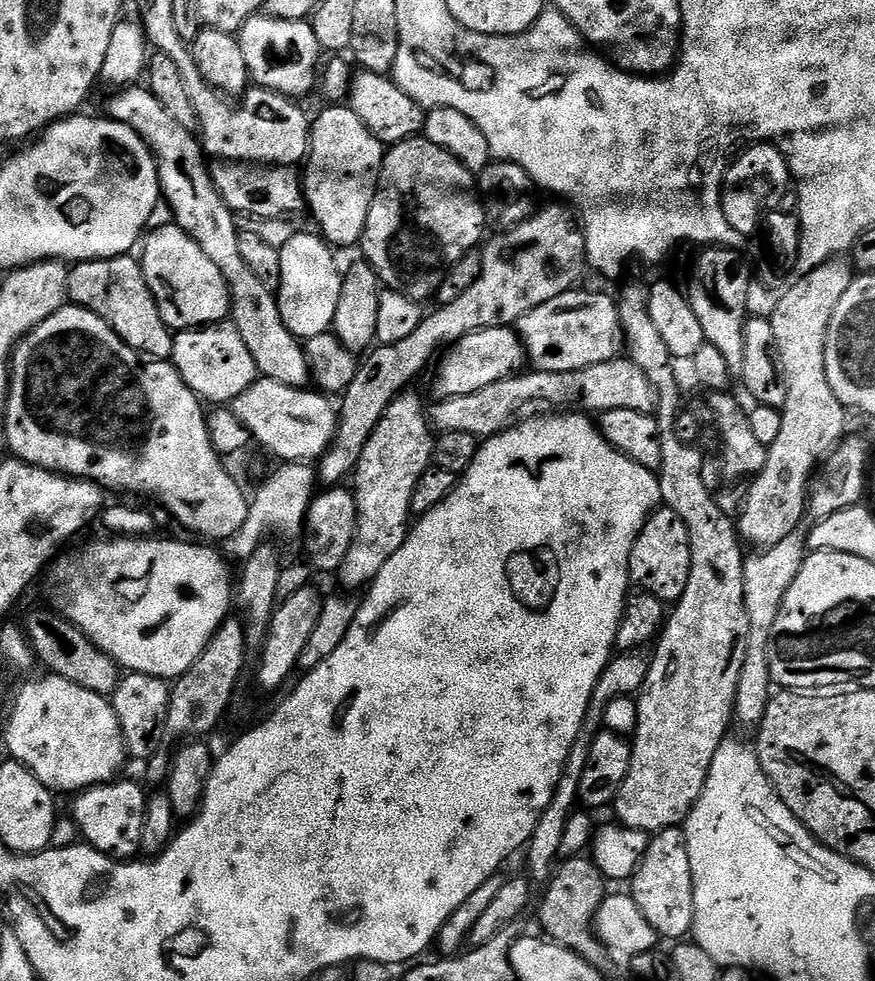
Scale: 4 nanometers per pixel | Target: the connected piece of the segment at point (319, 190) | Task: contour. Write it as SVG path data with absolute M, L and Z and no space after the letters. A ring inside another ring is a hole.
M328 106L320 117L313 119L310 124L310 139L306 167L302 172L302 187L307 211L312 211L316 219L315 227L319 229L329 245L337 249L359 245L360 236L366 226L366 214L370 214L370 202L376 193L376 184L380 180L380 168L384 165L385 145L381 144L366 126L362 126L362 118L354 114L347 106Z

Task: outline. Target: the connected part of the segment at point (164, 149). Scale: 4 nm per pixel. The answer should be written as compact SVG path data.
M129 86L111 94L107 115L130 126L156 157L160 190L172 208L176 227L198 242L202 254L218 266L222 278L228 283L230 320L236 325L238 334L242 334L242 342L246 342L246 350L250 350L254 358L257 373L265 380L282 382L291 388L304 388L310 380L305 345L282 322L277 297L258 282L258 277L242 259L242 253L238 251L240 232L236 216L214 186L210 164L199 139L186 126L178 126L147 87Z

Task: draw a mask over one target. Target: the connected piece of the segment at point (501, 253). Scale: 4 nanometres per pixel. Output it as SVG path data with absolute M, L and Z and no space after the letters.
M552 203L556 204L537 207L530 218L509 232L493 235L493 240L483 245L478 282L458 302L439 305L437 312L429 311L425 315L414 334L402 338L402 342L373 347L359 361L354 382L350 382L342 394L344 401L338 404L336 436L318 461L321 485L343 485L355 473L358 458L362 458L362 450L386 410L397 396L413 387L412 383L423 374L439 348L447 349L471 332L514 326L522 314L538 310L542 302L550 302L550 298L558 298L558 294L571 292L579 285L576 283L586 273L588 259L584 229L578 223L577 213L567 203Z

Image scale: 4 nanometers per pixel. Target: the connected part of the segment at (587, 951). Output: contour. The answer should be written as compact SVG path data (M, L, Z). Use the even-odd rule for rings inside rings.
M587 855L569 856L553 871L547 881L548 889L540 900L540 924L555 943L592 958L602 945L594 931L596 912L606 895L606 881L598 866Z

